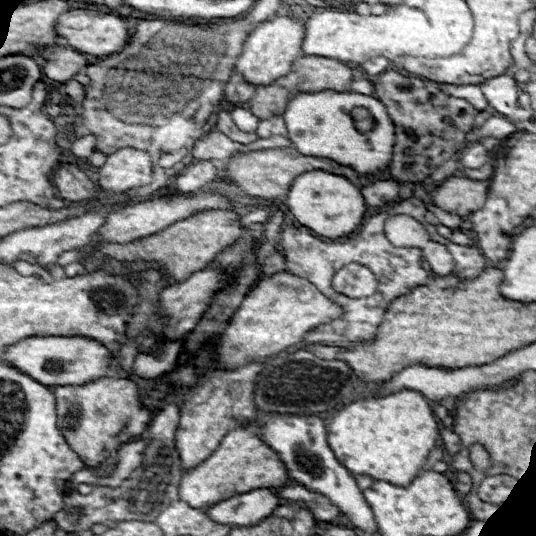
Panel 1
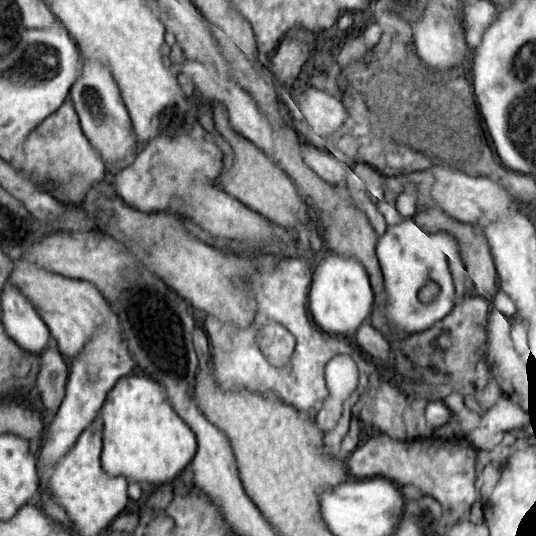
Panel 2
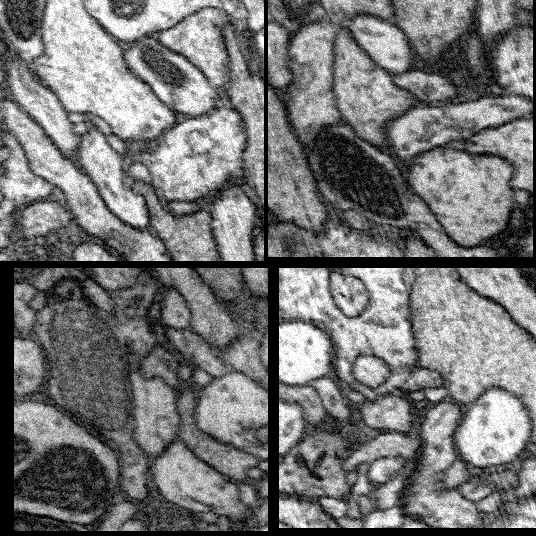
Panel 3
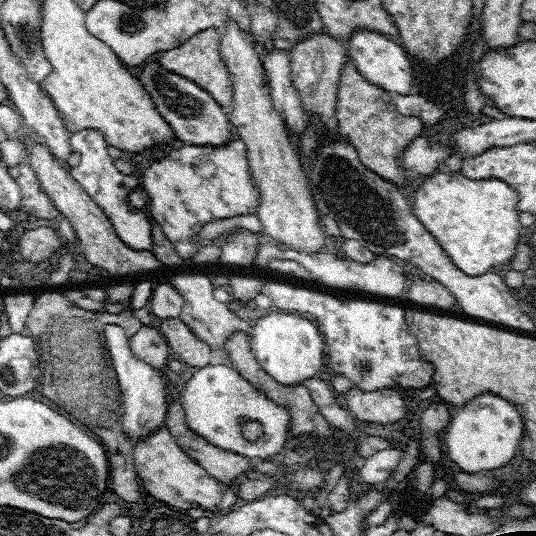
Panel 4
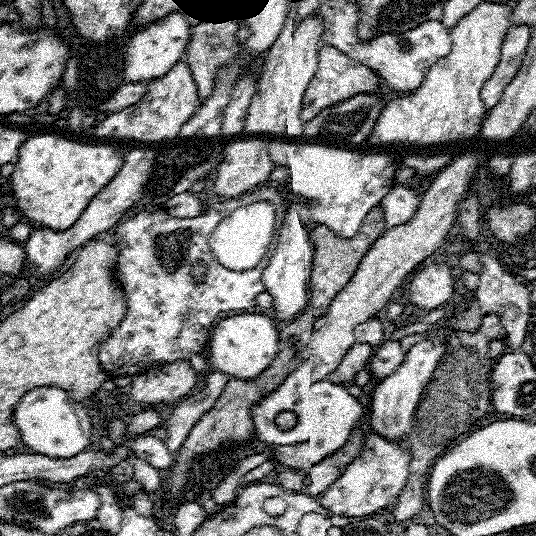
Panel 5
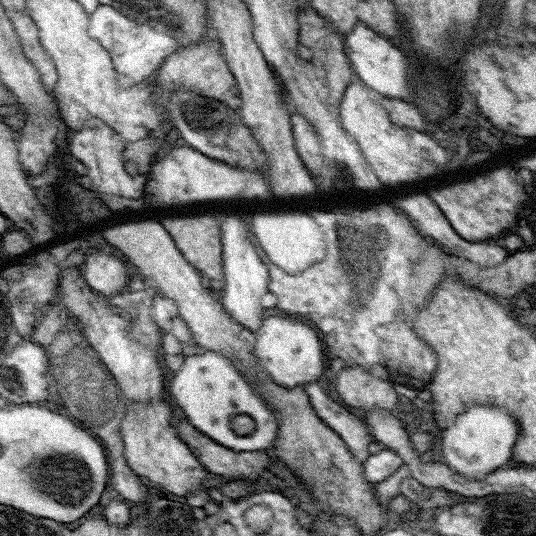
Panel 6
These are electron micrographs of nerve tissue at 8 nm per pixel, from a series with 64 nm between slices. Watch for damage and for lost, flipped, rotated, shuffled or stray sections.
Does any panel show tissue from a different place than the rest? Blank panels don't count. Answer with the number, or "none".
none

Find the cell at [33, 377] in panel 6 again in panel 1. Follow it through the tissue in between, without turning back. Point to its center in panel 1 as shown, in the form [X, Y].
[99, 33]

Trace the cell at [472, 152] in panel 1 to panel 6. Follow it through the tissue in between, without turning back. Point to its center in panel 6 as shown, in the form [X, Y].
[378, 468]

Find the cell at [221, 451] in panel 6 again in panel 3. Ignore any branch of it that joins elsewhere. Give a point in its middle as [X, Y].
[230, 461]

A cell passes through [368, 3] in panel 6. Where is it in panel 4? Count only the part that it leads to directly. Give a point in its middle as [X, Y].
[342, 17]

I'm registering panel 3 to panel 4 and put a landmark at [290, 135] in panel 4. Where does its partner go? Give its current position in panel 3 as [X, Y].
[288, 108]

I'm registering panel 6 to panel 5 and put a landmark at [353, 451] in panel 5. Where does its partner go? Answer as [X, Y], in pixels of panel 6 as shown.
[180, 429]

